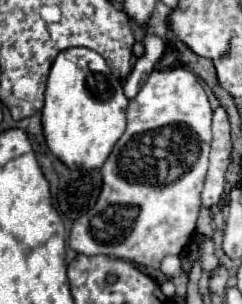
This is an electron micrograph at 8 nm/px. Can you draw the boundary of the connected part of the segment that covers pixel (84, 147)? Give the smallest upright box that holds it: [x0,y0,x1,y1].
[42,48,126,170]

